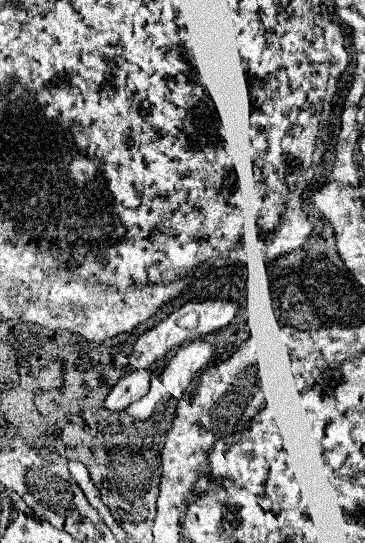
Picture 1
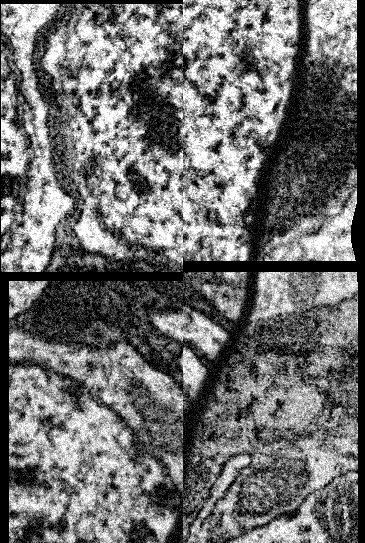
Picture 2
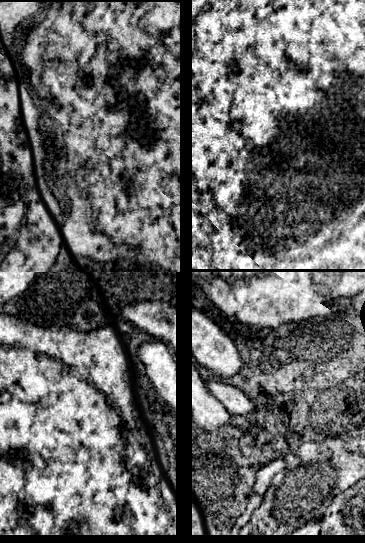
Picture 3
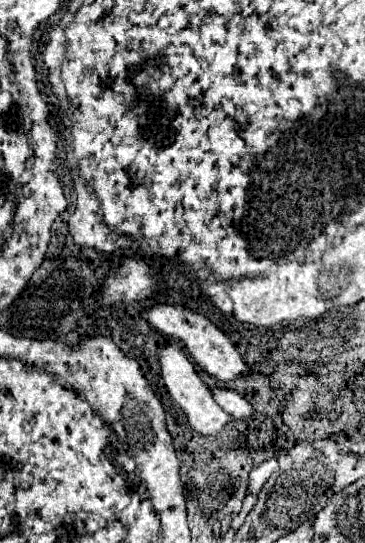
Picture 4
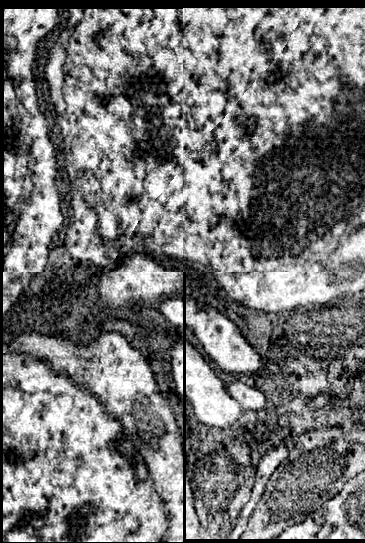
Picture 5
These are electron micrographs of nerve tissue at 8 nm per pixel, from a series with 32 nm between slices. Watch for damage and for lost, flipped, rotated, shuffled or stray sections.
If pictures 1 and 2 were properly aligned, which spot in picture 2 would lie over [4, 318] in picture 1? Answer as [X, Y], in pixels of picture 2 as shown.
[316, 313]

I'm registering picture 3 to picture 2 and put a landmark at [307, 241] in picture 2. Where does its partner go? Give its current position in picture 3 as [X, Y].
[327, 252]

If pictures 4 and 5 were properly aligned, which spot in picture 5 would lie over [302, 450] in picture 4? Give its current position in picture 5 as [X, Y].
[311, 439]

